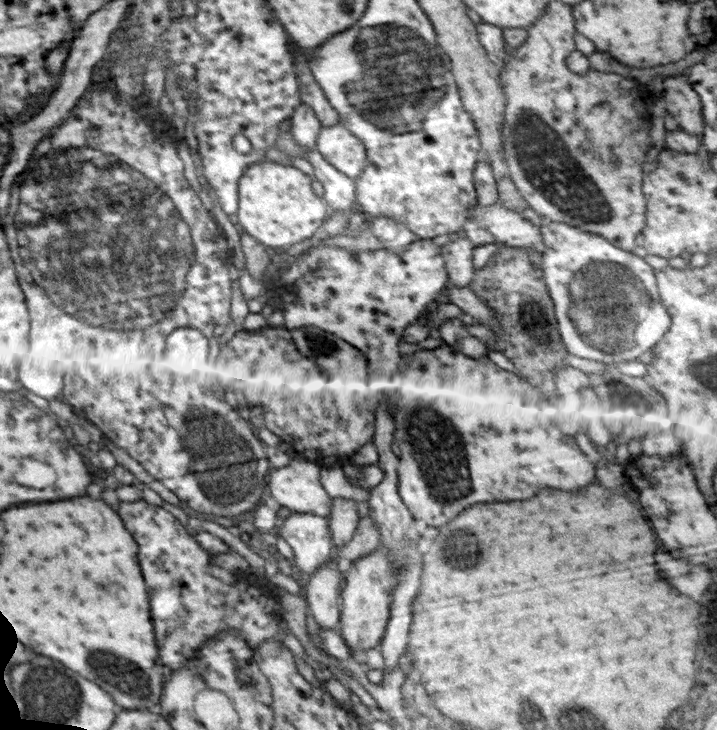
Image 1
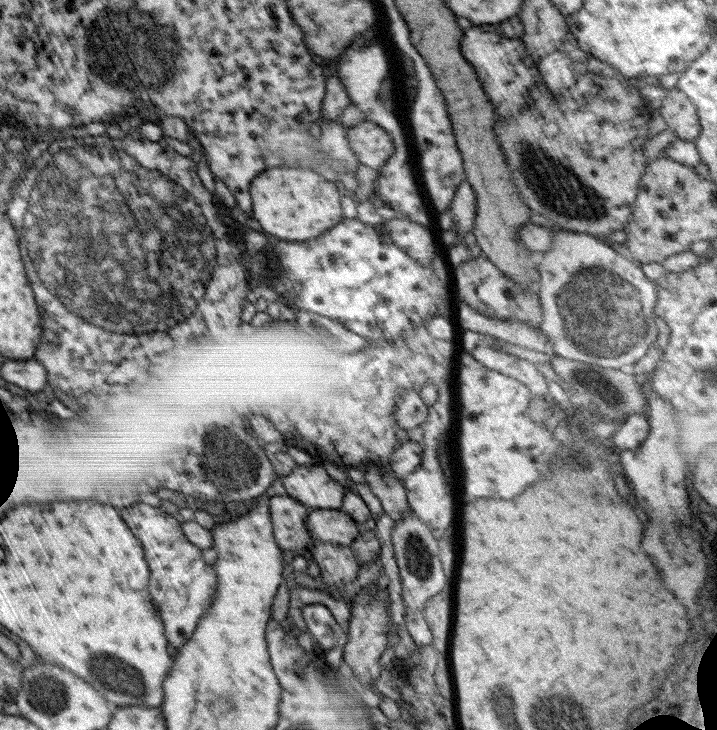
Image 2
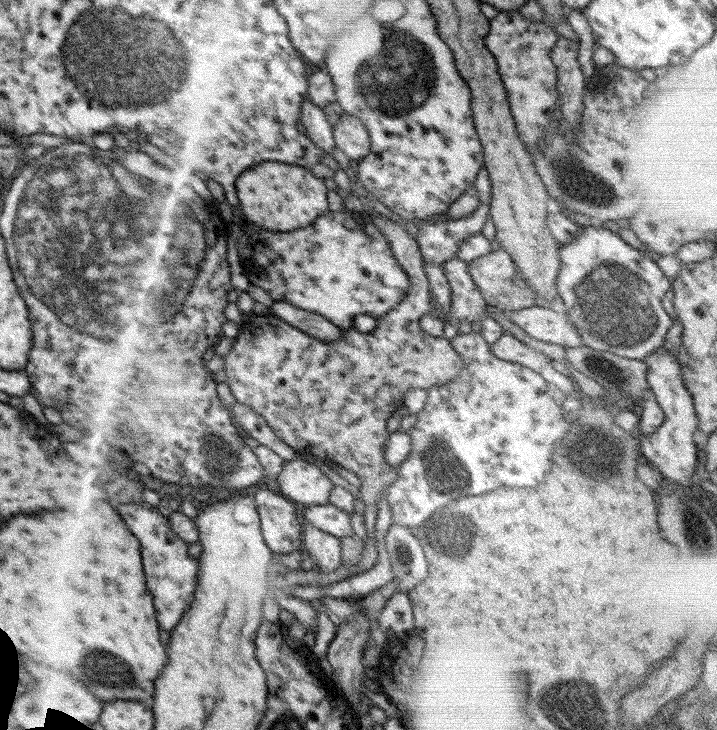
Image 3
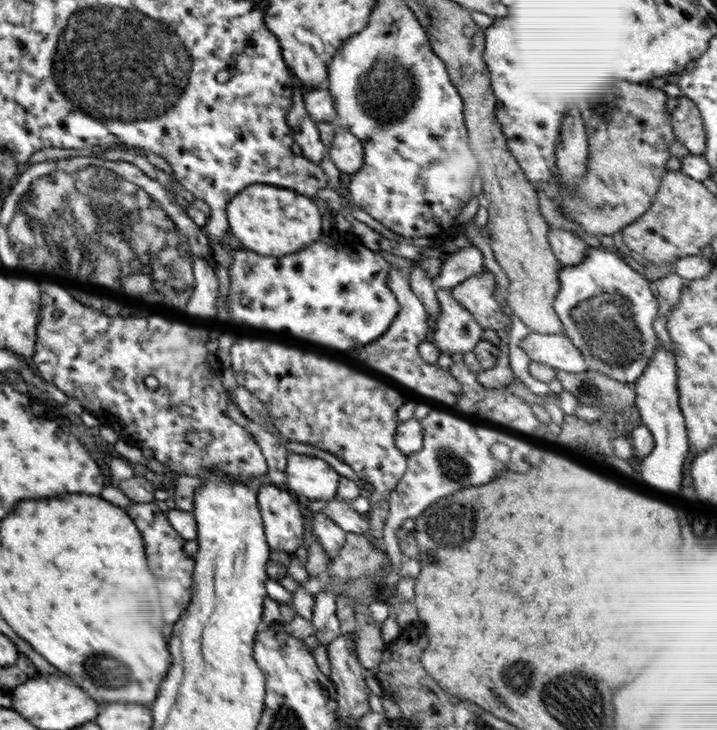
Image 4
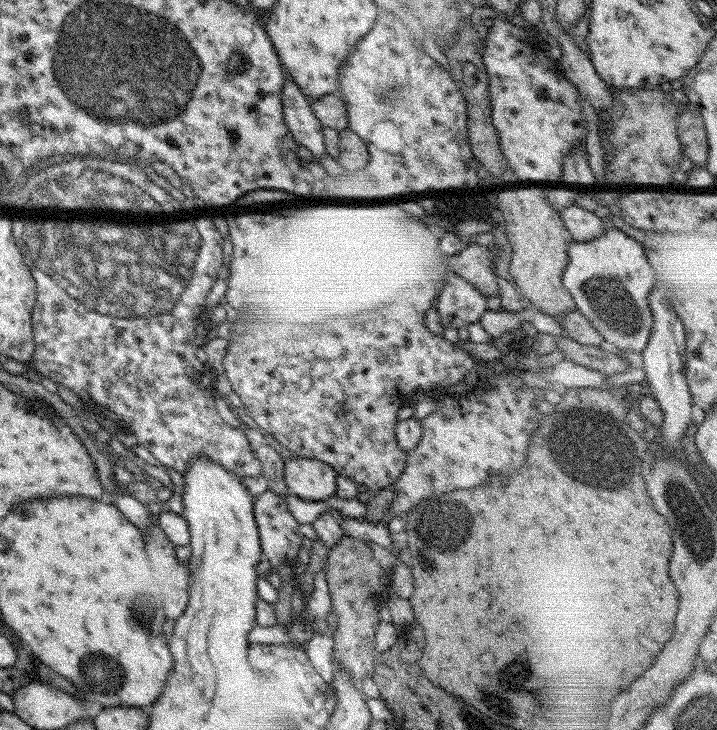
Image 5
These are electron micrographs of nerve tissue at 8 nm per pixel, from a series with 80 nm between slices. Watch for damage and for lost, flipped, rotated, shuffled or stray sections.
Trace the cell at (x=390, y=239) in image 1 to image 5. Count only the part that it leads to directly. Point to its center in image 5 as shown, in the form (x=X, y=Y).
(x=332, y=391)

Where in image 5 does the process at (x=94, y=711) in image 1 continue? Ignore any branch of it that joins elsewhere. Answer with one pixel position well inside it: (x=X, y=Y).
(x=45, y=709)

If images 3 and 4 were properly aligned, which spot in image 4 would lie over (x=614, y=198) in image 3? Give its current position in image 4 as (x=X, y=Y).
(x=610, y=213)

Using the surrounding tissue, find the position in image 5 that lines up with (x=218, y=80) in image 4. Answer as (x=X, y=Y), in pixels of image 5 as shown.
(x=222, y=83)

